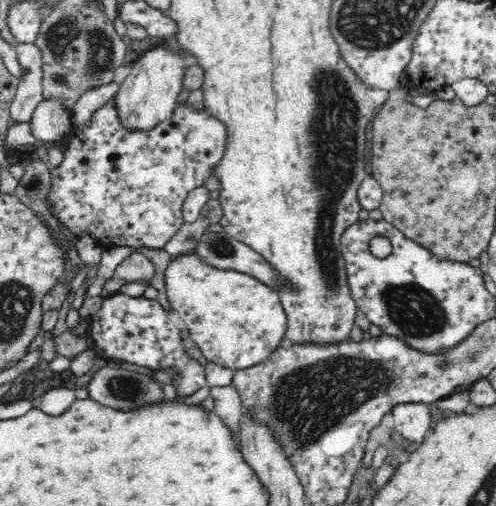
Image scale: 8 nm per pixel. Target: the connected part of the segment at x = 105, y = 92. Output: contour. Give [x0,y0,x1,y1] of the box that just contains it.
[70,82,118,128]

